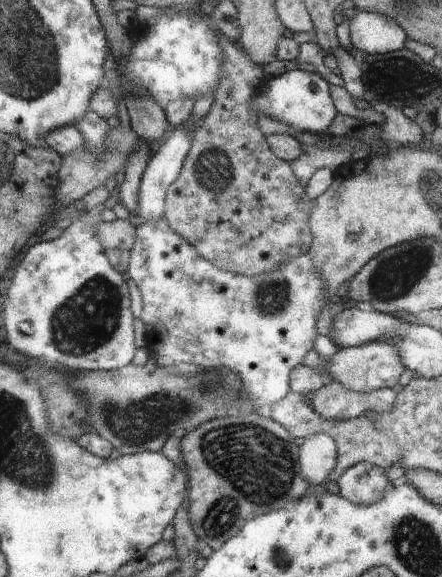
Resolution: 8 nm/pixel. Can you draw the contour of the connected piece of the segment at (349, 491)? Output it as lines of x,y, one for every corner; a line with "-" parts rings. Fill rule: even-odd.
359,462
337,479
339,495
355,505
373,505
389,491
392,476
376,464

